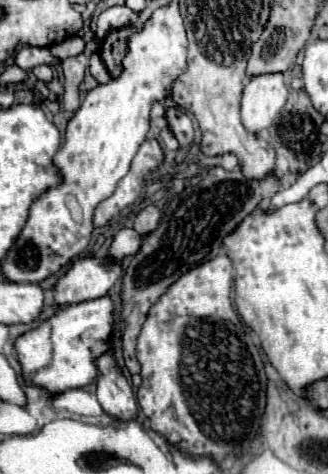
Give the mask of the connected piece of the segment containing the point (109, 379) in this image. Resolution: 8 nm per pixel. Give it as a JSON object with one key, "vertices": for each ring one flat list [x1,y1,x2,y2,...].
{"vertices":[[113,351,97,359,97,369,99,369,97,401,101,403,103,411,125,423,137,419,139,409,137,409,133,387,123,377,123,373,117,369]]}

